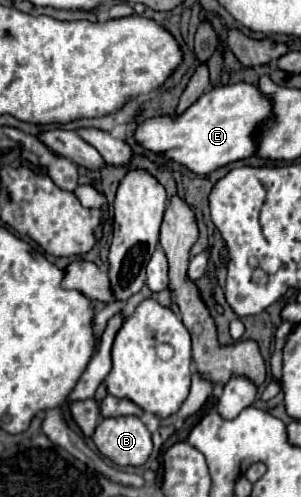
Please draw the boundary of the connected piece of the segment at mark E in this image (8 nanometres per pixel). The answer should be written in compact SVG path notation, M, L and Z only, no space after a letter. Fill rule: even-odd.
M236 83L220 85L206 91L190 109L178 117L156 117L142 123L136 131L136 141L146 149L164 153L170 161L176 161L198 175L206 175L222 165L248 159L258 151L258 129L270 119L274 103L256 85Z

